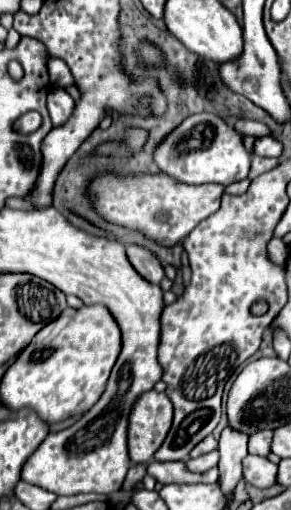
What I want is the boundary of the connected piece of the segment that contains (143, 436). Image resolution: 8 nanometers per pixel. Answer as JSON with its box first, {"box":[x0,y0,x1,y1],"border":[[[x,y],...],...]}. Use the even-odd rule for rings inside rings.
{"box":[128,391,172,464],"border":[[[148,391],[136,399],[128,415],[128,455],[135,464],[148,463],[172,425],[172,403],[166,393]]]}

